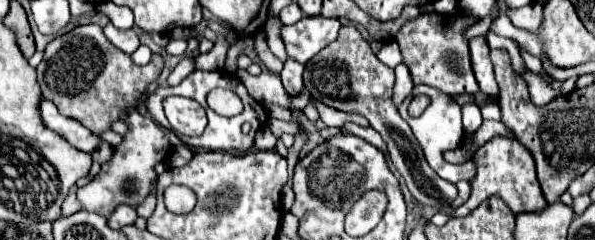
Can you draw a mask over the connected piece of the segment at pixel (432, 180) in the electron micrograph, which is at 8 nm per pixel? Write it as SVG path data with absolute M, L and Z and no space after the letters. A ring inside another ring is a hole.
M343 25L339 31L339 37L305 65L303 81L305 81L305 89L311 93L311 97L315 101L321 101L339 111L357 111L369 119L369 125L387 143L387 151L389 151L393 165L397 167L397 171L405 179L411 195L419 203L439 209L443 205L449 205L457 197L457 187L453 183L441 179L429 167L417 139L411 133L411 127L401 119L401 115L393 107L393 103L391 103L393 83L395 83L393 69L383 65L375 57L369 43L363 39L363 35L353 25Z

